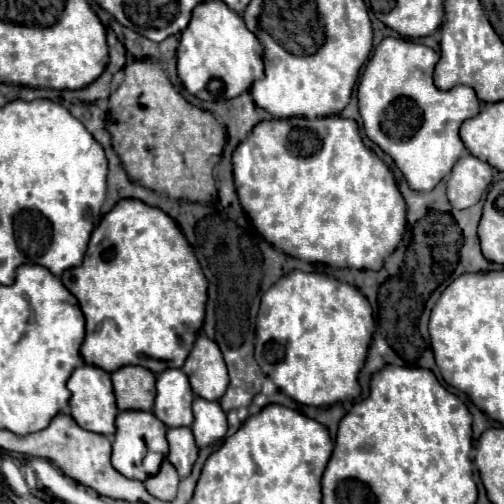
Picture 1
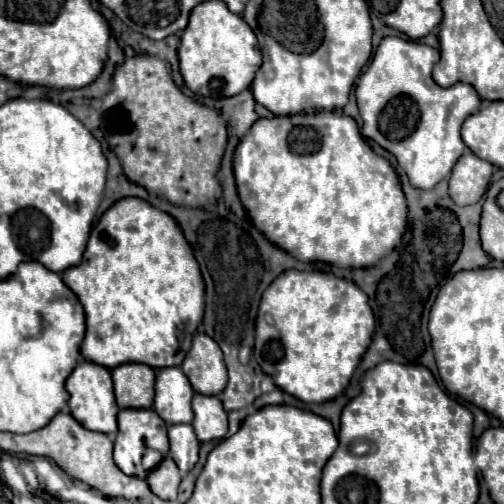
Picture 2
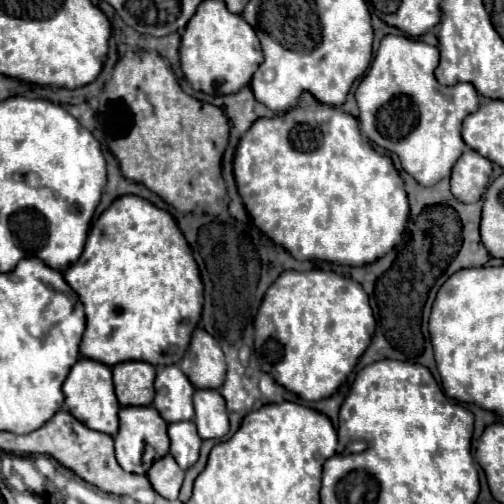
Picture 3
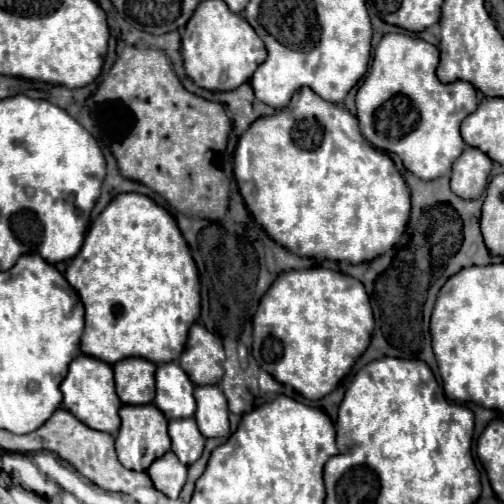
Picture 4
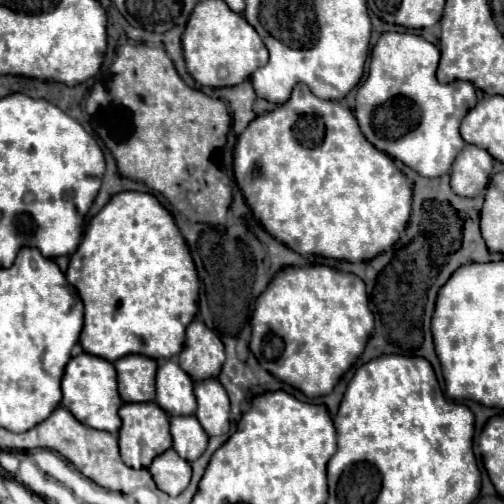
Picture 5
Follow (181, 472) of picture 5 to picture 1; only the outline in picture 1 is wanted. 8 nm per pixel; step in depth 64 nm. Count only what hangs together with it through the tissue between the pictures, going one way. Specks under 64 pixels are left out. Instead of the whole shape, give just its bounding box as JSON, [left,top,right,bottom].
[144,460,180,500]

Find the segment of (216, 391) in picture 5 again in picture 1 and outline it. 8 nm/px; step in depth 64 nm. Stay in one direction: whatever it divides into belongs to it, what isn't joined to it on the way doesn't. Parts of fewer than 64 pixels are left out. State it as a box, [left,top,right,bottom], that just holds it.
[192,398,228,448]

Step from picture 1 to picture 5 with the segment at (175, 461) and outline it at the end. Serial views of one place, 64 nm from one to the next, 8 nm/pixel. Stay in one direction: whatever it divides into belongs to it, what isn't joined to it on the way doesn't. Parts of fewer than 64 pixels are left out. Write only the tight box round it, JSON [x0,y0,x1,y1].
[170,416,208,462]

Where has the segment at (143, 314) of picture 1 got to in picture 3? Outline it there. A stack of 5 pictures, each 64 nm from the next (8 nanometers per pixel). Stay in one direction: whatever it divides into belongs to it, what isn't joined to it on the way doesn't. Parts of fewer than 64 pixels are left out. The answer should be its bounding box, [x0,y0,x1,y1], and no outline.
[64,196,204,366]

